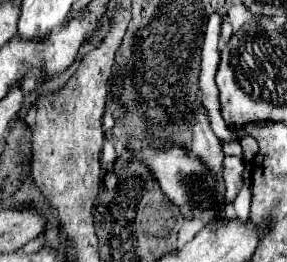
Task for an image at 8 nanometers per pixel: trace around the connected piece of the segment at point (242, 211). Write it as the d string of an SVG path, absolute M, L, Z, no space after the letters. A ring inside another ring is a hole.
M247 179L247 181L243 181L243 187L241 187L241 191L237 193L237 197L233 201L237 219L241 219L241 221L249 219L251 197L253 197L253 193L251 193L251 179Z

